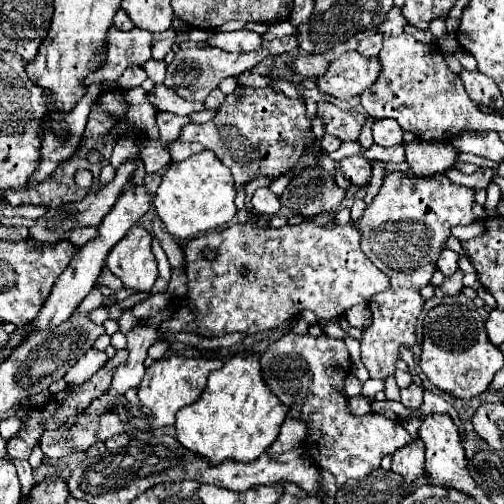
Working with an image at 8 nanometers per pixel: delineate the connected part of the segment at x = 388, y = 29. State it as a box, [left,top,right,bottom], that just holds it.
[377,7,405,37]

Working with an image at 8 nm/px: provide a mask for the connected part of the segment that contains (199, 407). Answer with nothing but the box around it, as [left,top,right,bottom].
[175,355,285,465]

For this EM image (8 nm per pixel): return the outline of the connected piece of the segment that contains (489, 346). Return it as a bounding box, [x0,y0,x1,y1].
[421,305,503,399]

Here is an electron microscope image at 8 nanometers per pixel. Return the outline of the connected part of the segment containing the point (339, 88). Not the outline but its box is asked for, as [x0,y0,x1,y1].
[315,51,379,99]

